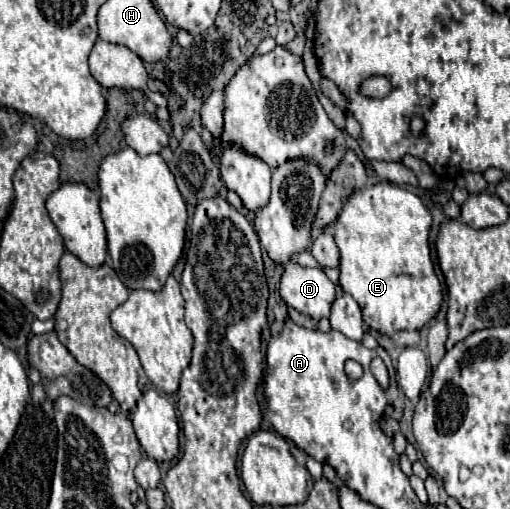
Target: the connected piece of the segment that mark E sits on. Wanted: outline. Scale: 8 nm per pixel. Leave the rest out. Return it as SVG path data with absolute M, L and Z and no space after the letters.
M381 181L347 195L343 199L341 213L333 223L335 243L341 253L339 285L357 301L365 323L387 337L401 329L421 329L441 307L441 283L429 255L429 229L431 215L423 201L415 193L389 181Z

